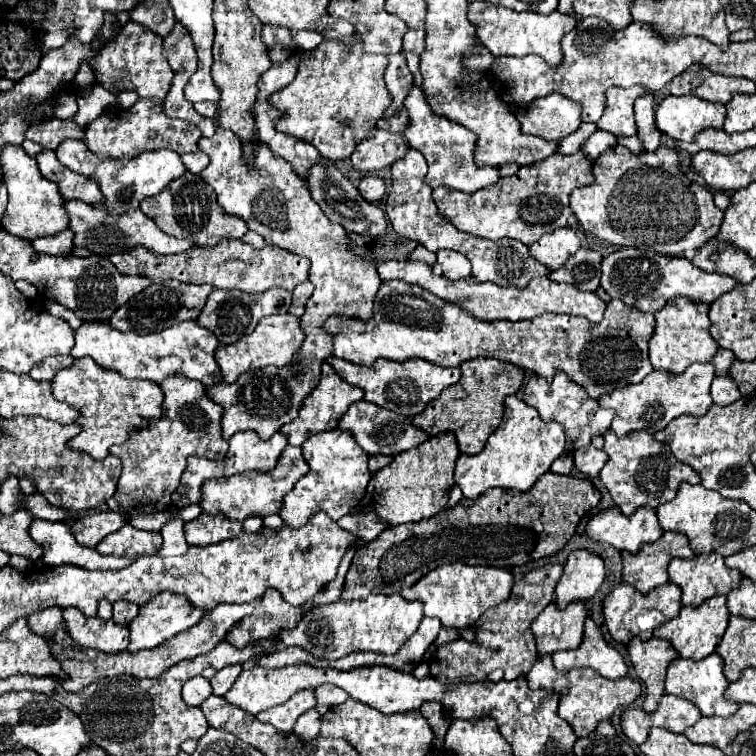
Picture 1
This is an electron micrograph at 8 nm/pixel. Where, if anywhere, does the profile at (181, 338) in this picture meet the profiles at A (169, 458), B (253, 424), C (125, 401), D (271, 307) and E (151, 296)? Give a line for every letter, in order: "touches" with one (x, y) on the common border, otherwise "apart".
A: touches (187, 377)
B: touches (213, 384)
C: touches (116, 371)
D: touches (208, 330)
E: touches (147, 332)

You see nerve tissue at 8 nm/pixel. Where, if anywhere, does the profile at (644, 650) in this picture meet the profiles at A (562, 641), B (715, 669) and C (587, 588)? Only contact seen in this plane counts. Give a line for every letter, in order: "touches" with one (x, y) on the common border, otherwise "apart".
A: apart
B: touches (666, 673)
C: apart

